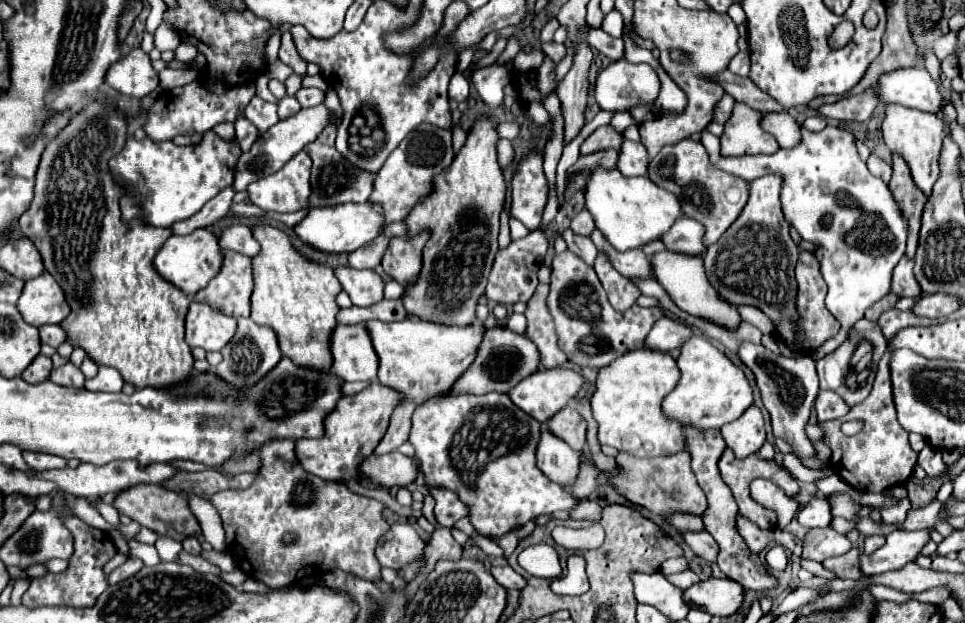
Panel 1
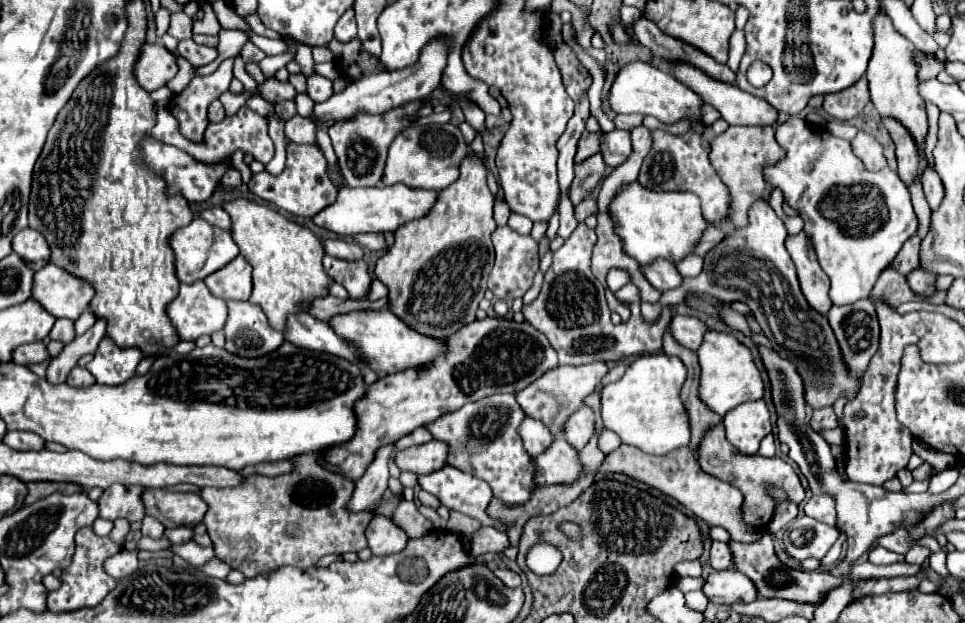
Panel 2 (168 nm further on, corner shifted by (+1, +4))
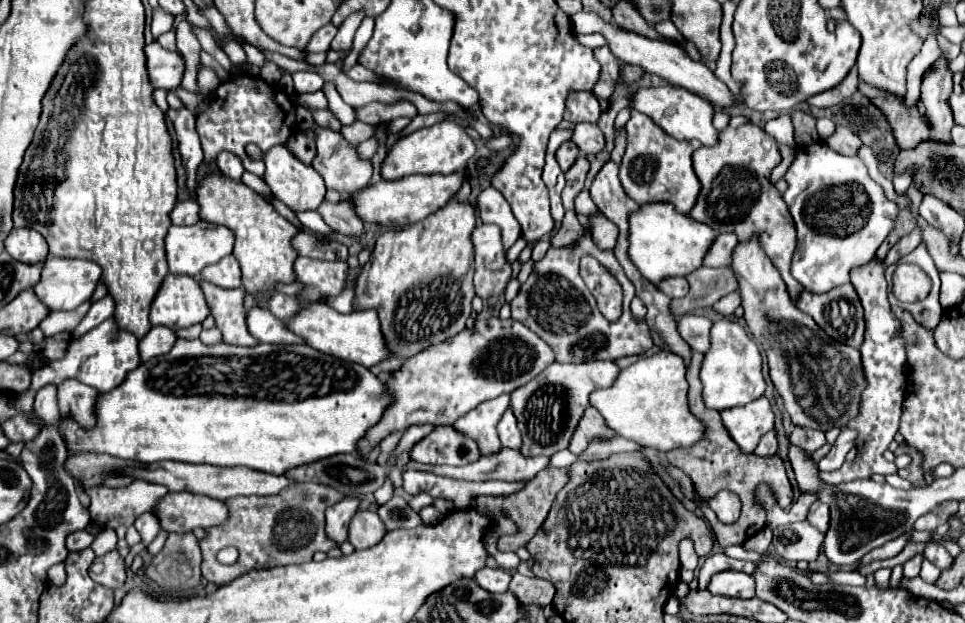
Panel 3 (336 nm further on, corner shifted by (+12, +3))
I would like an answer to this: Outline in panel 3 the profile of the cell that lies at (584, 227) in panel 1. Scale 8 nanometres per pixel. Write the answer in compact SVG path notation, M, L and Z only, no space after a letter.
M581 191L581 193L575 197L575 213L591 215L591 213L595 213L595 211L597 211L597 207L595 207L595 203L591 201L589 191Z

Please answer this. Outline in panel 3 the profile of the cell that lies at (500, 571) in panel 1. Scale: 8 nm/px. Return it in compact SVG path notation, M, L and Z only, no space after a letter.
M483 567L481 571L475 573L475 579L481 587L485 587L489 593L505 593L507 585L511 581L511 573L505 569L491 569L491 567Z

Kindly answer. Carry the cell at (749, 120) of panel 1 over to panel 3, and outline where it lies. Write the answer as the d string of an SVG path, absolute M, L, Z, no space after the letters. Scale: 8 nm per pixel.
M745 123L723 129L719 133L719 143L713 147L701 147L693 153L693 167L703 189L689 215L701 223L707 223L717 233L735 233L739 241L759 233L763 249L779 269L791 299L797 299L797 295L803 291L803 285L797 283L789 271L793 251L797 249L797 233L783 197L769 183L769 173L779 163L779 145L761 127Z

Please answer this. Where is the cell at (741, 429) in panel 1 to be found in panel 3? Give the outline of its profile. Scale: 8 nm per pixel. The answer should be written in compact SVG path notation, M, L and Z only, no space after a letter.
M767 397L755 399L743 407L725 409L721 411L721 419L729 431L729 437L745 453L753 453L761 435L773 429L773 409Z

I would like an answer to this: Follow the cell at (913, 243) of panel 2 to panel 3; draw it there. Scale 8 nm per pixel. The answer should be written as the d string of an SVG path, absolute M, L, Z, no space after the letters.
M913 229L909 235L901 237L901 239L891 247L891 251L889 251L889 255L887 255L885 263L887 263L887 265L897 263L903 255L911 253L919 243L921 243L921 231L919 231L919 229Z

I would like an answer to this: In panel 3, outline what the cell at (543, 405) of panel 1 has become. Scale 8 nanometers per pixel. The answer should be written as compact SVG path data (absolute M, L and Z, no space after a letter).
M553 363L541 371L527 385L511 393L511 409L517 417L521 435L523 435L523 455L553 455L561 449L567 449L569 439L589 405L589 393L595 389L609 387L619 375L619 367L609 363L579 363L563 365Z

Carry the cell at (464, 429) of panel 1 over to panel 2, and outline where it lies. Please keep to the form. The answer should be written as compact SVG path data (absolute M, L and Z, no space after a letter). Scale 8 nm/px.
M494 394L482 398L480 402L470 402L462 406L462 410L446 414L426 428L434 434L436 440L450 444L448 464L486 480L492 486L494 496L502 498L504 502L520 504L526 502L530 492L536 488L532 478L532 458L524 450L520 436L516 436L516 426L520 426L524 416L526 414L520 410L514 394Z

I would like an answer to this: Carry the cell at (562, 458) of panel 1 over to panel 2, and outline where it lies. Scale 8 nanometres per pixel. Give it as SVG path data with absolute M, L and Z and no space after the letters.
M528 416L518 426L518 434L530 456L542 454L554 440L552 434L548 434L548 430L544 430L544 426L540 426L540 422L536 422L534 418L528 418Z

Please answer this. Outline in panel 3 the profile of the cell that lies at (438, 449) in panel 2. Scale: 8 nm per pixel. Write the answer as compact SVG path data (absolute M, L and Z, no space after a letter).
M435 427L431 435L427 435L425 439L421 439L419 443L413 445L413 449L409 451L409 457L411 457L411 461L427 463L427 465L467 465L467 463L479 459L479 451L477 451L477 443L473 439L463 437L453 427Z

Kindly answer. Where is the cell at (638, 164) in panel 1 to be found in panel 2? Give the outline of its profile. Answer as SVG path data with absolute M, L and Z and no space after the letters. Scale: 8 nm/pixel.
M612 130L612 132L600 132L600 154L606 162L606 166L620 166L624 158L628 158L632 150L630 142L630 132L626 130Z

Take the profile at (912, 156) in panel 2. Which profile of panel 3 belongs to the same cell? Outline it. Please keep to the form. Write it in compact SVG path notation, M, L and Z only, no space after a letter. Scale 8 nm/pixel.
M859 83L859 91L865 97L869 97L869 101L883 111L883 115L889 121L889 127L893 129L893 135L897 139L899 149L915 147L917 143L921 143L921 141L927 139L929 127L927 127L925 119L919 117L917 109L913 109L909 113L905 109L905 105L903 105L903 99L899 99L895 95L889 95L885 91L879 91L875 87L863 85L863 83Z

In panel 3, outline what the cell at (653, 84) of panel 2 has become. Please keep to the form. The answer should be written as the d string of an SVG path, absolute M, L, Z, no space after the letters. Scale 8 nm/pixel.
M673 85L641 87L629 97L629 107L635 111L641 111L643 115L649 115L649 119L653 119L653 123L657 123L673 139L679 139L679 141L681 139L683 141L697 139L703 145L715 145L717 143L717 131L711 123L713 107L705 99L689 93L687 89L673 87Z

